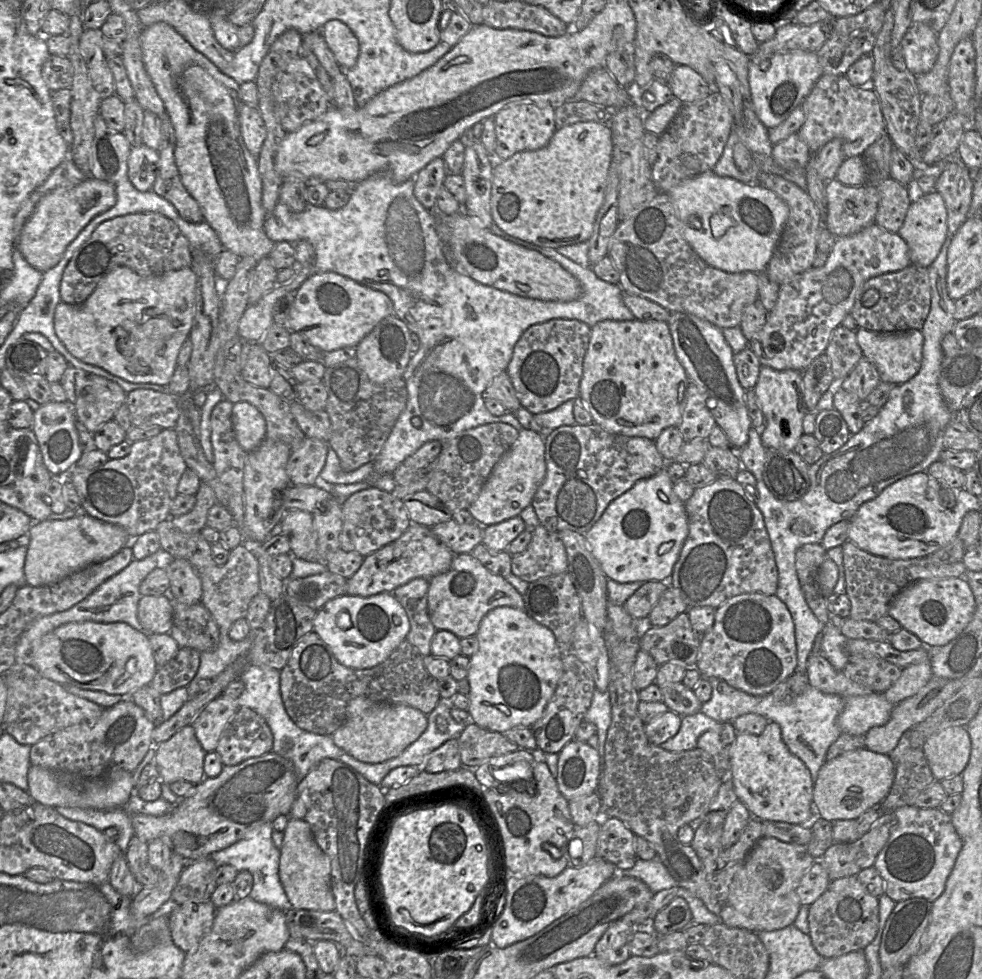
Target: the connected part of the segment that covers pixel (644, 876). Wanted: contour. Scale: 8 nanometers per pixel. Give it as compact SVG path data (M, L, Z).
M658 856L651 860L637 858L635 865L628 870L618 871L622 875L637 878L644 882L653 894L663 889L677 886Z

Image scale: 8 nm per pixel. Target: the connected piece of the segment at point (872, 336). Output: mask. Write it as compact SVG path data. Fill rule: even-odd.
M864 328L856 330L857 342L866 357L877 368L881 381L899 385L914 377L920 370L923 358L924 337L921 330L902 332L872 332Z

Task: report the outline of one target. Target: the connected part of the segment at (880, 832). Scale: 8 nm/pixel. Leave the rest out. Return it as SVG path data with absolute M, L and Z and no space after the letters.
M882 812L870 830L854 842L834 842L820 861L830 880L857 874L873 867L895 824L894 812Z

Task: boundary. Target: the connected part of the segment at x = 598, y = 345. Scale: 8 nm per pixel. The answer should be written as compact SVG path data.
M603 320L591 327L589 345L583 360L579 397L590 412L593 423L608 432L655 441L665 428L678 427L689 382L676 356L668 322Z

